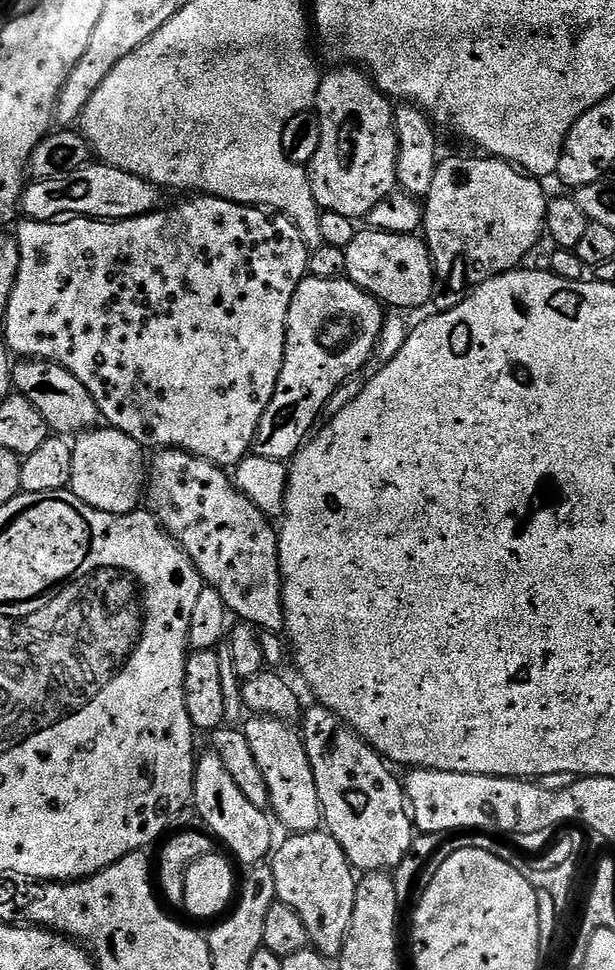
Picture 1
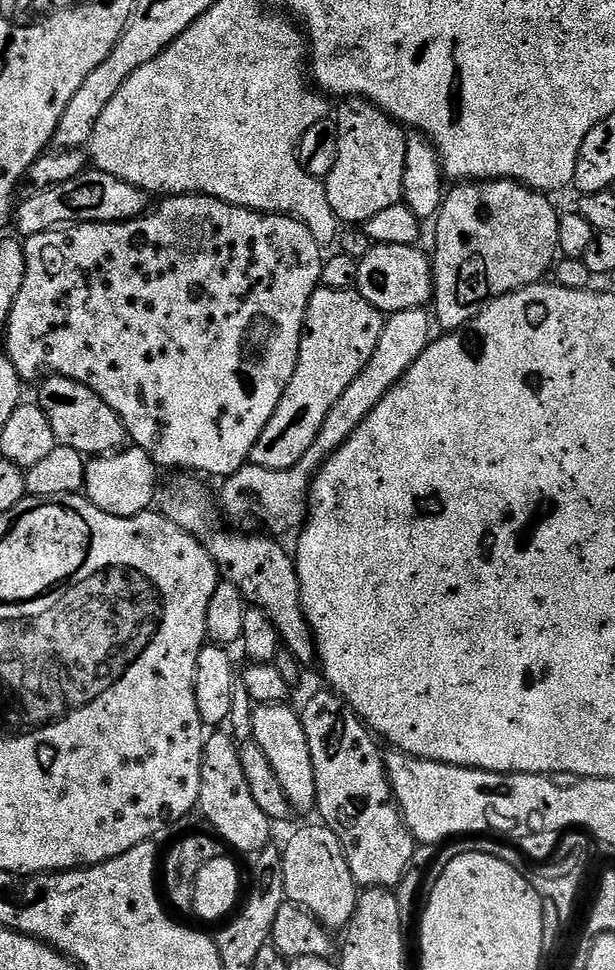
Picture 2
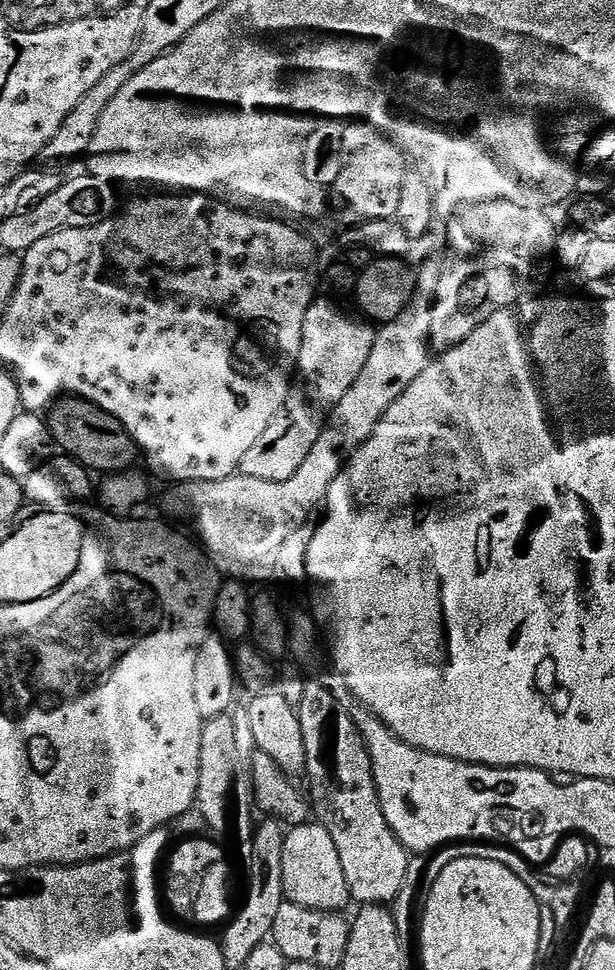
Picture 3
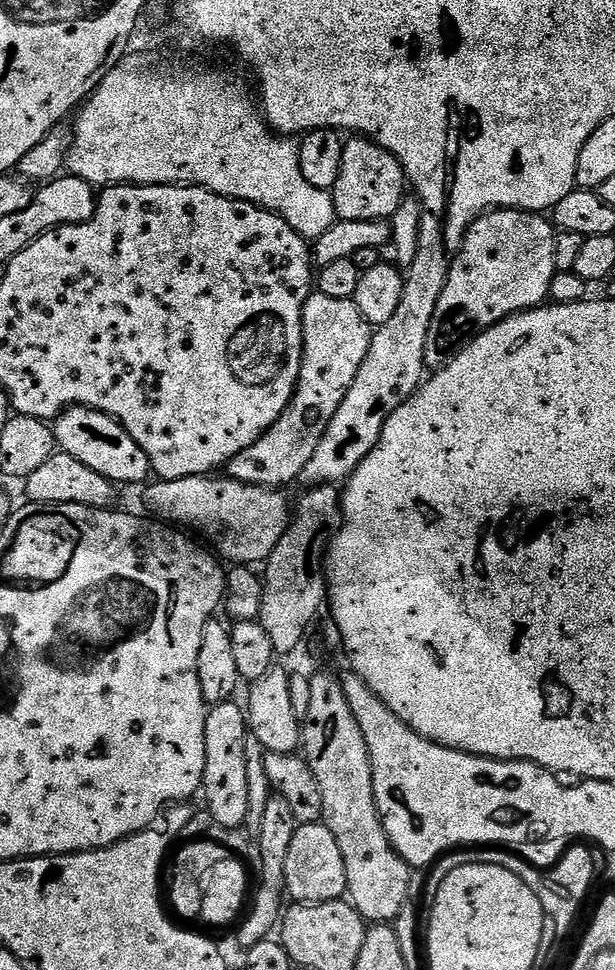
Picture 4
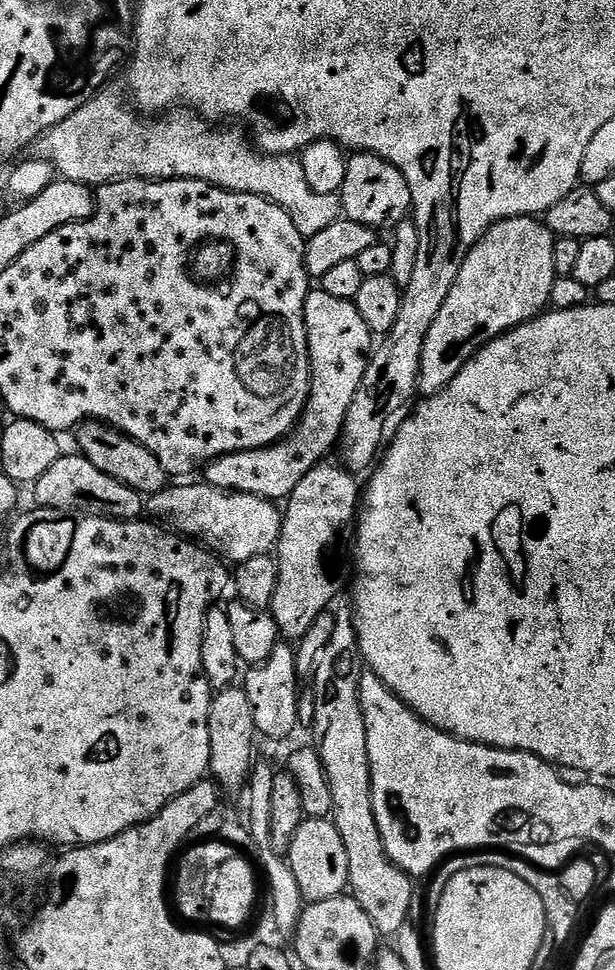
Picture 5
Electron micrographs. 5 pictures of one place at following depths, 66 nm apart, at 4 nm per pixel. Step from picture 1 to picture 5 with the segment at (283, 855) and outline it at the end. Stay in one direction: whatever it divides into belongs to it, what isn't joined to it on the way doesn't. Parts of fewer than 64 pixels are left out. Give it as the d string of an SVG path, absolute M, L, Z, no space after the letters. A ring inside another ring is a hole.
M306 818L298 826L298 834L290 842L286 859L289 869L293 871L295 881L301 890L301 898L308 904L322 902L326 898L345 895L348 888L350 865L346 863L346 845L331 819L314 820Z

